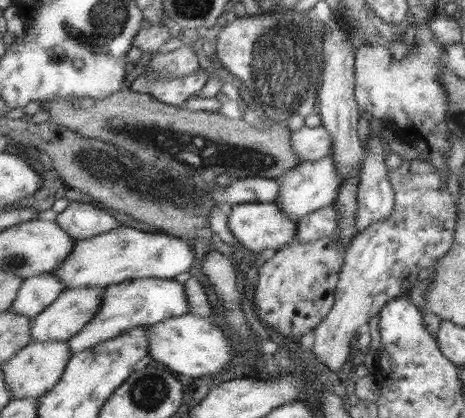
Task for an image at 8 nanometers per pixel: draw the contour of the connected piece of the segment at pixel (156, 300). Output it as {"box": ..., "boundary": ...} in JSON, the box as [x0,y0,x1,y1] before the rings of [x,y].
{"box":[67,278,188,355],"boundary":[[[143,278],[111,284],[104,288],[100,311],[84,329],[67,341],[72,355],[122,335],[134,326],[150,326],[170,317],[188,314],[188,298],[184,287],[182,282],[175,279]]]}

